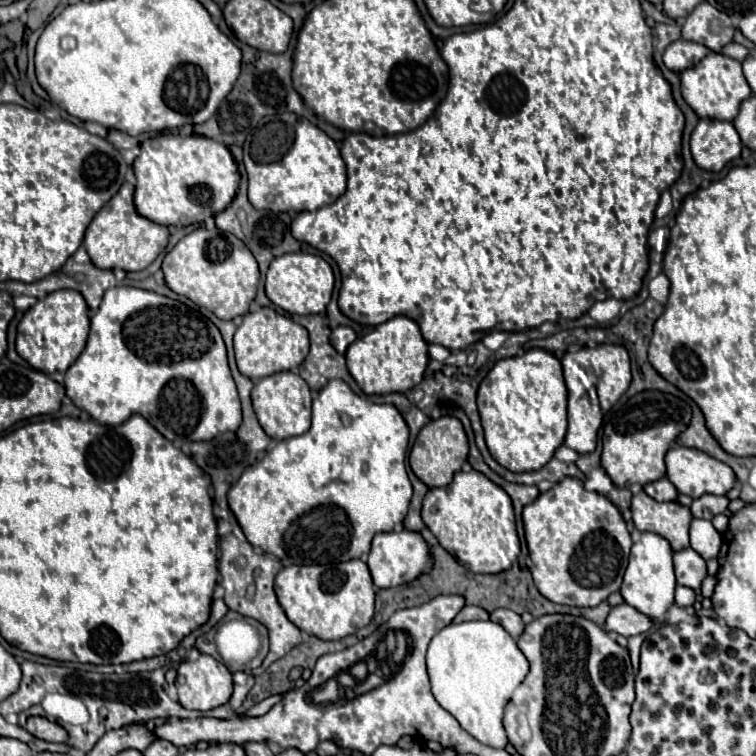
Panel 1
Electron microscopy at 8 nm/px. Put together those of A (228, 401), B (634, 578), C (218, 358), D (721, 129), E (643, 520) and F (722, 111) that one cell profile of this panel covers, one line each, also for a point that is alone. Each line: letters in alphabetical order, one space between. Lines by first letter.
A C
B
D
E
F

